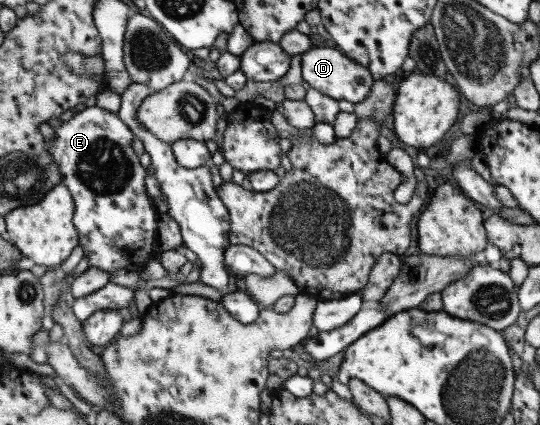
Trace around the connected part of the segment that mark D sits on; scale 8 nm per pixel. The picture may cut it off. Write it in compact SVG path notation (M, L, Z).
M325 44L310 47L301 54L301 75L310 88L331 97L335 102L347 101L351 104L362 103L375 81L367 69L342 55L335 47L327 47Z

